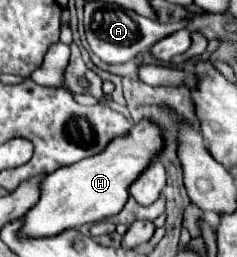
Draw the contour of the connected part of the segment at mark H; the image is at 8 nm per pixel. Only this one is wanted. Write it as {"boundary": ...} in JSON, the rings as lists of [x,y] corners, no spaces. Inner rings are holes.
{"boundary":[[[148,121],[134,125],[128,137],[118,137],[104,149],[104,153],[78,161],[76,165],[58,169],[46,175],[40,183],[40,199],[38,203],[22,217],[22,227],[18,237],[24,239],[44,239],[60,235],[68,229],[78,229],[86,223],[102,221],[104,217],[112,217],[120,213],[128,199],[130,183],[148,167],[148,163],[162,149],[160,129]]]}

